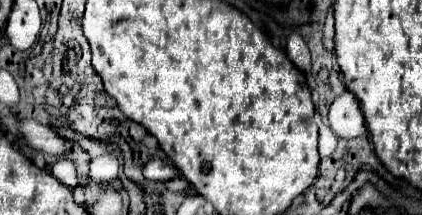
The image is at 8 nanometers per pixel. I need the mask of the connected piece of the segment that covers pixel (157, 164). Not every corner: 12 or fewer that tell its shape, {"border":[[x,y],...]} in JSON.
{"border":[[151,158],[143,166],[143,176],[153,182],[165,182],[175,176],[171,164]]}

